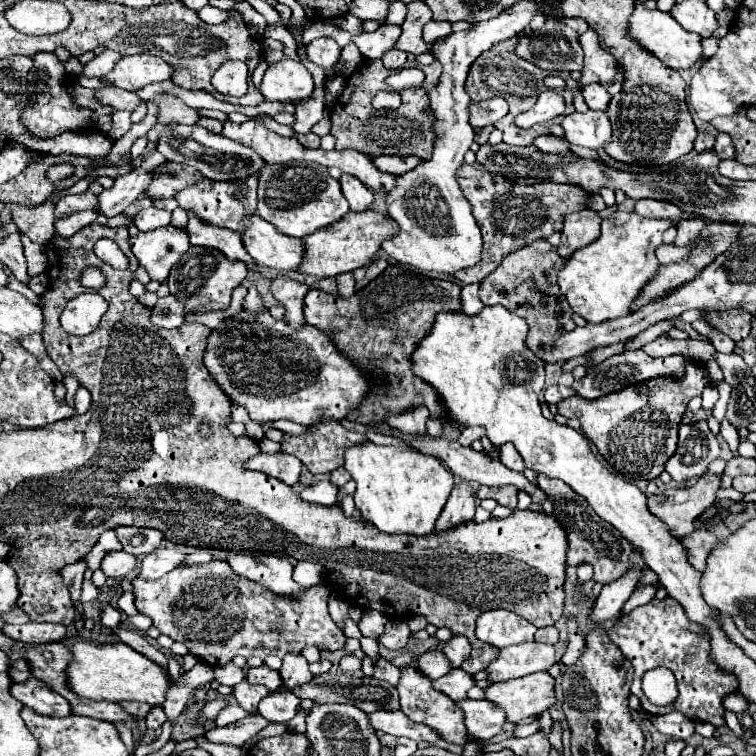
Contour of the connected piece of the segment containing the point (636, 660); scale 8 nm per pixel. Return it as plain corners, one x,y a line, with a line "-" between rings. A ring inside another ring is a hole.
653,598
649,604
635,608
633,612
617,618
617,622
609,628
609,638
619,646
619,650
625,654
625,658
635,668
635,678
631,684
631,692
641,700
641,706
655,716
663,716
665,708
655,706
647,700
647,696
641,690
642,678
647,670
653,670
657,666
665,666
675,674
679,696
669,706
671,710
677,710
693,722
711,722
715,726
725,726
723,720
723,696
733,694
737,690
737,676
729,676
729,672
721,672
713,660
709,660
709,634
699,624
693,624
687,616
681,604
673,598
657,600

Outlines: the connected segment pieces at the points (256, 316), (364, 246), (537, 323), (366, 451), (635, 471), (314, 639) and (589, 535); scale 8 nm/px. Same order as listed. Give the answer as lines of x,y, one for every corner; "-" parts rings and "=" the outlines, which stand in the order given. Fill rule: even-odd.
267,308
259,312
243,310
231,318
225,318
209,336
207,350
203,358
207,370
213,374
213,380
223,388
233,406
243,406
253,422
267,420
293,420
297,424
309,426
325,420
343,420
345,414
359,406
371,388
371,380
345,356
337,352
333,342
315,326
305,324
299,330
293,330
285,320
275,320
=
347,212
345,220
337,220
337,224
329,224
329,228
321,228
321,232
313,232
313,236
305,236
303,242
303,262
297,272
305,276
317,278
333,278
341,272
351,272
361,266
369,266
375,260
377,250
381,248
381,240
387,240
397,234
397,224
379,212
=
537,240
517,252
507,254
499,268
479,284
479,298
485,306
501,304
509,312
527,320
529,336
525,338
525,344
529,344
533,352
549,350
559,334
575,328
571,320
573,310
557,286
557,272
563,268
563,264
565,260
557,254
555,246
551,246
547,240
=
363,442
347,448
345,470
357,482
353,494
355,506
361,518
389,534
415,534
423,536
433,532
435,520
439,518
453,486
453,474
435,456
425,456
415,450
403,450
395,446
379,446
=
689,364
683,382
673,382
669,378
653,378
641,384
633,384
623,388
621,392
613,392
607,396
601,396
597,400
585,400
581,396
571,396
569,400
563,400
557,404
559,414
565,418
577,418
581,422
583,434
597,446
597,452
623,476
627,478
643,478
643,480
655,480
663,472
665,462
673,456
677,448
677,430
679,422
687,410
687,404
693,396
701,394
707,384
707,370
701,364
=
225,560
179,566
157,580
133,578
131,584
139,614
149,616
153,626
161,634
173,638
175,642
183,642
189,654
201,658
209,666
223,666
231,662
231,658
235,656
267,658
269,654
275,654
283,658
285,654
301,654
301,650
309,644
313,646
323,644
327,646
327,650
343,648
343,634
329,616
329,608
327,608
329,590
325,588
325,584
311,586
309,590
303,592
301,600
299,598
289,600
289,596
273,596
273,592
261,588
259,584
253,584
251,580
237,576
=
539,474
537,482
539,482
539,488
543,488
547,498
553,502
553,516
565,528
565,534
569,540
567,564
579,566
583,562
591,562
595,568
593,580
601,582
601,584
609,584
609,582
617,580
619,576
623,576
629,570
629,554
631,554
629,540
625,540
621,536
621,532
617,532
617,528
613,528
611,524
605,524
605,520
601,520
593,512
593,508
589,508
587,500
583,496
577,496
577,492
573,492
565,482
551,480
541,474

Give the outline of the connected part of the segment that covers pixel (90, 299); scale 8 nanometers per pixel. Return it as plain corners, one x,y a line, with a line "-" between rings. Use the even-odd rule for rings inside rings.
97,292
79,294
73,300
69,300
69,304
65,306
61,314
61,326
69,334
87,336
97,328
105,310
107,310
107,302

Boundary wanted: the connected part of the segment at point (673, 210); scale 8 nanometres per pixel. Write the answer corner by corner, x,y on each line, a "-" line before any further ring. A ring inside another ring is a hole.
639,200
633,212
643,218
669,218
673,222
679,222
683,218
683,212
675,204
661,200

